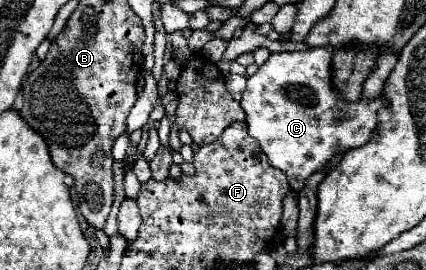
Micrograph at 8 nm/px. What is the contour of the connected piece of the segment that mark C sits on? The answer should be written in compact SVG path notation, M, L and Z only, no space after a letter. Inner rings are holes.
M316 47L294 53L272 53L270 59L248 79L242 95L242 109L250 135L260 143L268 161L288 175L290 187L300 191L308 175L338 153L360 147L376 127L376 111L382 99L342 103L330 83L330 47ZM300 101L300 103L296 103Z

